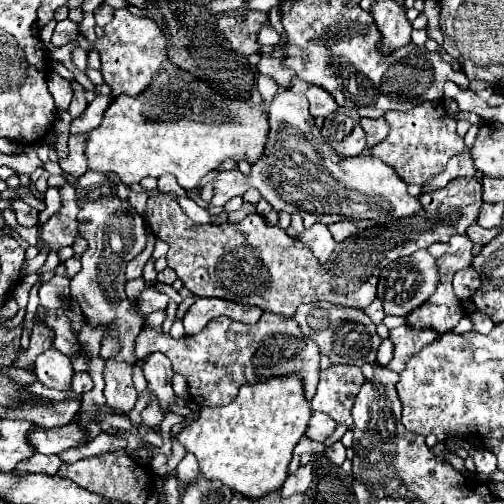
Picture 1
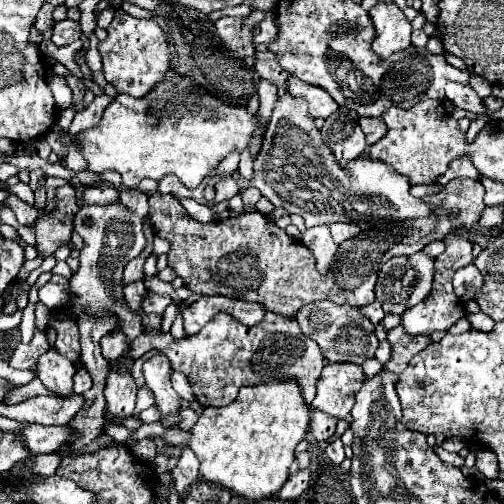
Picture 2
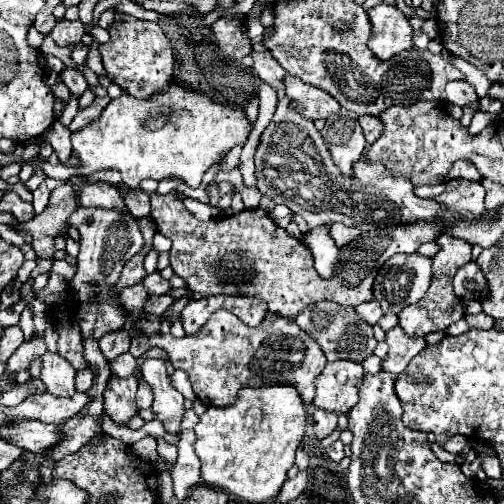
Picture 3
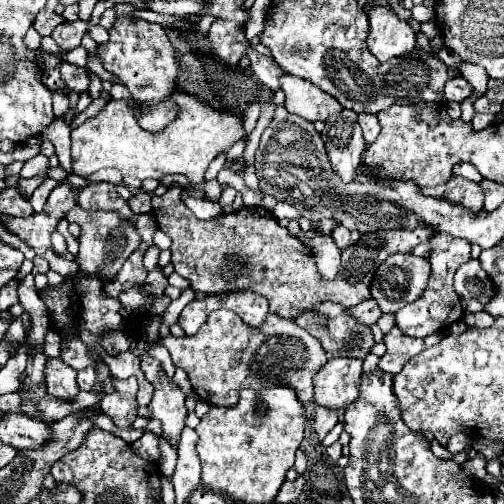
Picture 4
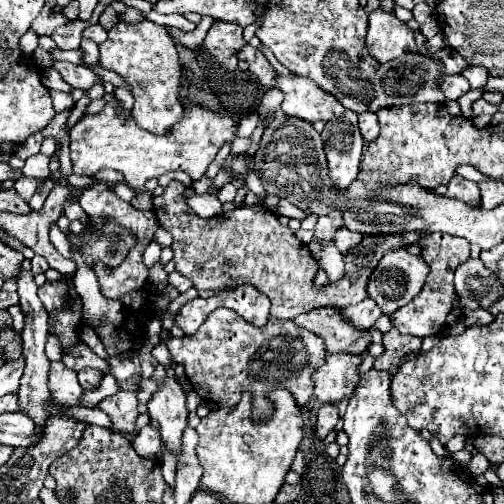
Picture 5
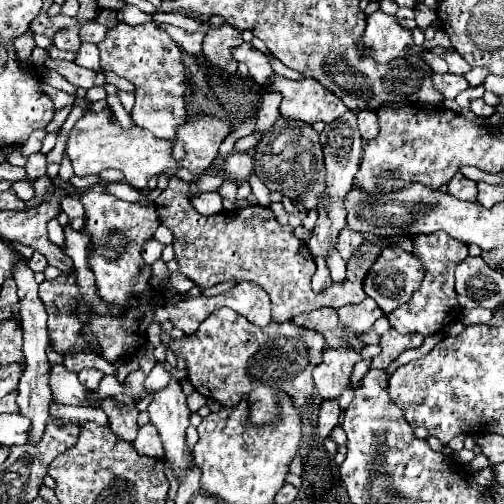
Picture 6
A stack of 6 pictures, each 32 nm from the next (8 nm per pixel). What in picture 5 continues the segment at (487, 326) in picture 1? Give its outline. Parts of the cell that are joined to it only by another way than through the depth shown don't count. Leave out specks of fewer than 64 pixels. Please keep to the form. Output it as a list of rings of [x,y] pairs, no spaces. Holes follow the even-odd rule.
[[[484,308],[464,314],[464,324],[466,326],[488,326],[488,324],[492,324],[492,320],[494,320],[494,316],[490,312],[486,312]]]

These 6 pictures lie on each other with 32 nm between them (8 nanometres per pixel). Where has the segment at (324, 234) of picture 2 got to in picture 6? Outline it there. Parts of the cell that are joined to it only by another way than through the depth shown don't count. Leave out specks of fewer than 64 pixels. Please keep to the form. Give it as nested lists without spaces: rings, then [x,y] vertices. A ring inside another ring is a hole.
[[[336,248],[332,252],[328,252],[326,260],[328,260],[326,264],[328,264],[328,270],[330,270],[330,278],[336,284],[340,284],[344,280],[344,276],[346,276],[346,262],[342,260],[342,256],[340,256],[340,252]]]

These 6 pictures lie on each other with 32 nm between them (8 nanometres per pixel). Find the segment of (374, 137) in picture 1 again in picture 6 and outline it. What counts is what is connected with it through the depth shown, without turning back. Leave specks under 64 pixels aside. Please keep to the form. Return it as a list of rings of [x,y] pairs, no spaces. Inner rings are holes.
[[[362,110],[358,112],[358,128],[364,140],[372,140],[378,134],[378,118],[374,112]]]

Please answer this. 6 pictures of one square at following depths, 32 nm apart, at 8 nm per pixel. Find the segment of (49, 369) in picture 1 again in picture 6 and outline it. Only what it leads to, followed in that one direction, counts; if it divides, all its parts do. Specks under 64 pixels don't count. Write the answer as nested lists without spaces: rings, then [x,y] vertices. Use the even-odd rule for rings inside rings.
[[[54,364],[50,368],[50,390],[54,396],[54,402],[58,404],[74,404],[74,406],[90,406],[88,394],[78,378],[76,372],[66,370],[64,364]]]

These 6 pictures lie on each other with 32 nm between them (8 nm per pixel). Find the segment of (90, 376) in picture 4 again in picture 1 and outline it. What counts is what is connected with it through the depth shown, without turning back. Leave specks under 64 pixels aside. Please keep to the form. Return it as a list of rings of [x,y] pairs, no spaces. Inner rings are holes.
[[[80,372],[80,374],[76,374],[74,378],[72,378],[72,392],[76,392],[76,394],[84,394],[84,392],[88,392],[88,390],[92,390],[92,378],[90,378],[90,374],[86,374],[86,372]]]

